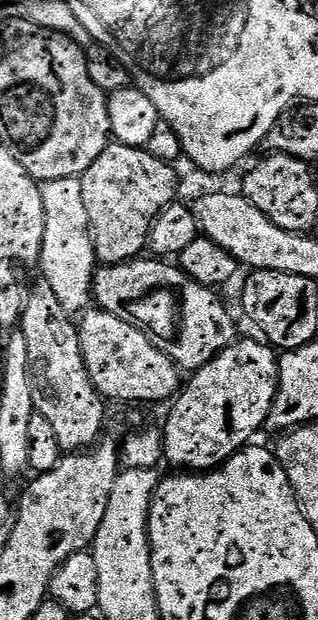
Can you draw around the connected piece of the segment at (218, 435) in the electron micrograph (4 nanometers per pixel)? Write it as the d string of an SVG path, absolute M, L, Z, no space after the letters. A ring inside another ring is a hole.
M257 339L258 341L242 341L237 340L233 345L219 353L217 358L210 362L205 369L197 370L193 374L194 377L190 382L185 382L184 388L177 394L176 400L169 406L170 414L166 417L166 429L162 433L162 448L164 450L165 464L175 465L175 470L178 471L214 471L219 467L225 466L230 458L235 457L236 454L241 453L243 449L251 444L250 441L258 433L258 428L267 424L270 408L274 402L274 396L278 393L278 362L280 360L279 354L265 340Z

